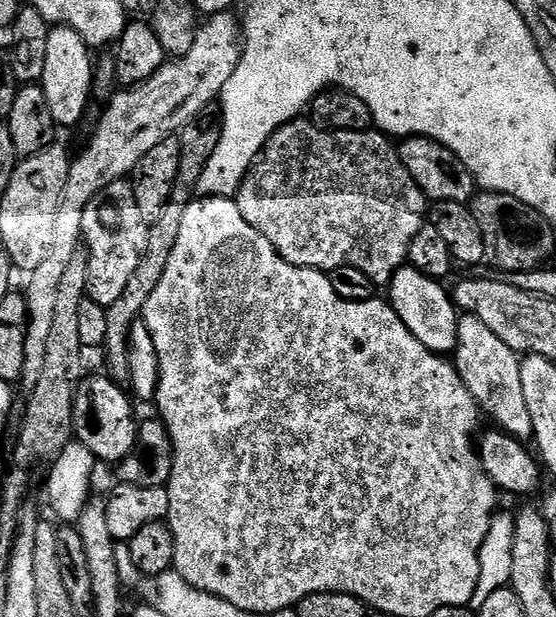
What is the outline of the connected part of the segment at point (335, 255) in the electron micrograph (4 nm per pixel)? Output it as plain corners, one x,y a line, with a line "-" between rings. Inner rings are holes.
297,118
288,124
283,124
268,140
255,164
248,171
248,175
241,182
234,199
238,210
242,210
242,218
278,250
288,263
296,267
316,268
320,272
330,274
335,268
345,268
354,266
354,270
362,270
370,282
378,286
388,286
400,268
408,264
408,251
410,242
414,242
414,234
426,226
426,221
430,216
430,201
416,183
414,178
406,170
406,166
400,160
399,151
392,148
393,141
385,133
379,130
369,130
367,132
323,132
318,126
314,126
311,119

